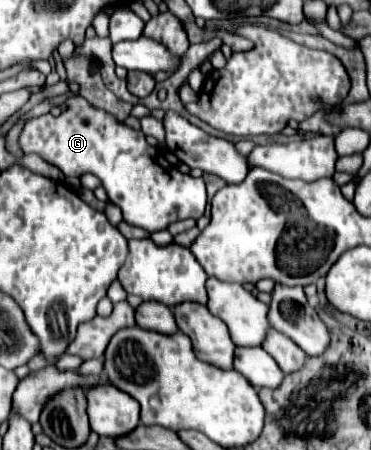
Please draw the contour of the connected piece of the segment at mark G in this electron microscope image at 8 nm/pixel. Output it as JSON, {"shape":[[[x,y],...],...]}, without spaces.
{"shape":[[[81,95],[71,97],[67,109],[59,117],[47,113],[27,121],[19,135],[19,147],[25,155],[37,153],[45,161],[57,165],[65,177],[93,173],[101,179],[109,201],[123,211],[123,219],[149,233],[167,229],[179,219],[199,219],[207,205],[203,179],[183,175],[159,153],[159,149],[145,141],[141,131],[133,131],[127,125],[117,123],[109,113],[93,109]]]}

